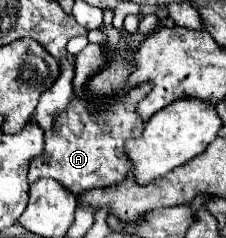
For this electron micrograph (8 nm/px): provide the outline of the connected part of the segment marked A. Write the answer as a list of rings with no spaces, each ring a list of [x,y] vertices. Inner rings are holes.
[[[140,84],[132,88],[106,112],[92,112],[84,100],[72,96],[68,110],[56,116],[52,130],[48,130],[44,136],[44,154],[31,160],[28,181],[34,183],[42,176],[54,178],[74,196],[92,188],[106,188],[122,182],[132,170],[132,160],[126,154],[126,142],[140,138],[144,132],[144,122],[136,114],[136,104],[150,92],[150,88],[152,84]]]

